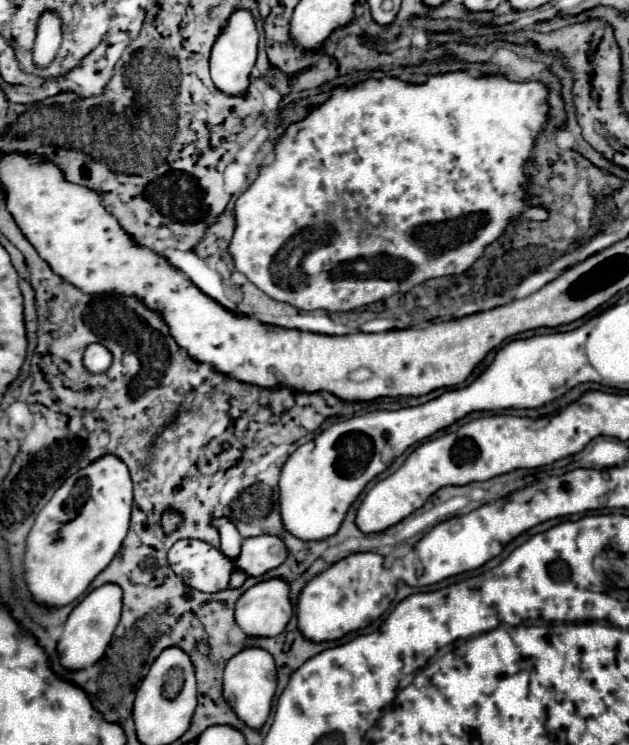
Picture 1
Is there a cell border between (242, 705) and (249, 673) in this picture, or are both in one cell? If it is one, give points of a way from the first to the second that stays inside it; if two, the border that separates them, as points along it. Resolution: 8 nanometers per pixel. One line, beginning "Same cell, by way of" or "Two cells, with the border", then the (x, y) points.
Same cell, by way of (254, 688)

